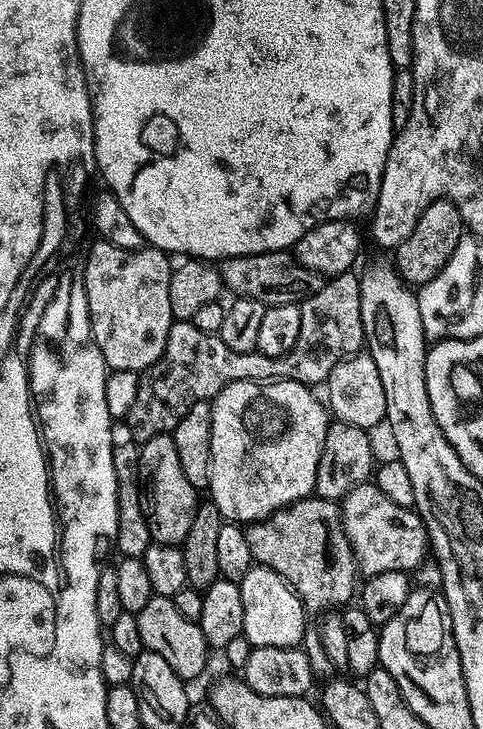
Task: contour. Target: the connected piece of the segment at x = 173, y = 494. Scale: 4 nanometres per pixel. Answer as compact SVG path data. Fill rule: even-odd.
M171 435L155 436L139 445L140 462L138 471L146 478L146 515L148 533L157 544L179 545L194 522L198 507L198 489L182 474L182 462L178 462L178 450Z

